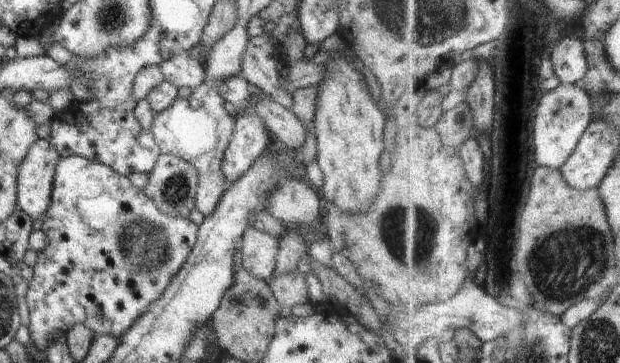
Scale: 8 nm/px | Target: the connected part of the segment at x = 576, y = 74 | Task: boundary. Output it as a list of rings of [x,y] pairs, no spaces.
[[[565,37],[552,53],[551,60],[555,73],[563,84],[584,81],[590,72],[585,41],[579,37]]]

